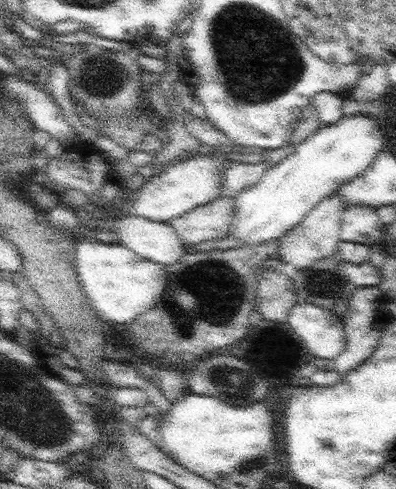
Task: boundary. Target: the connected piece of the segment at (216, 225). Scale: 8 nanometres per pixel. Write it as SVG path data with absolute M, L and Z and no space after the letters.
M220 195L209 204L173 219L171 224L187 245L193 247L204 241L222 239L229 235L234 214L233 198Z

